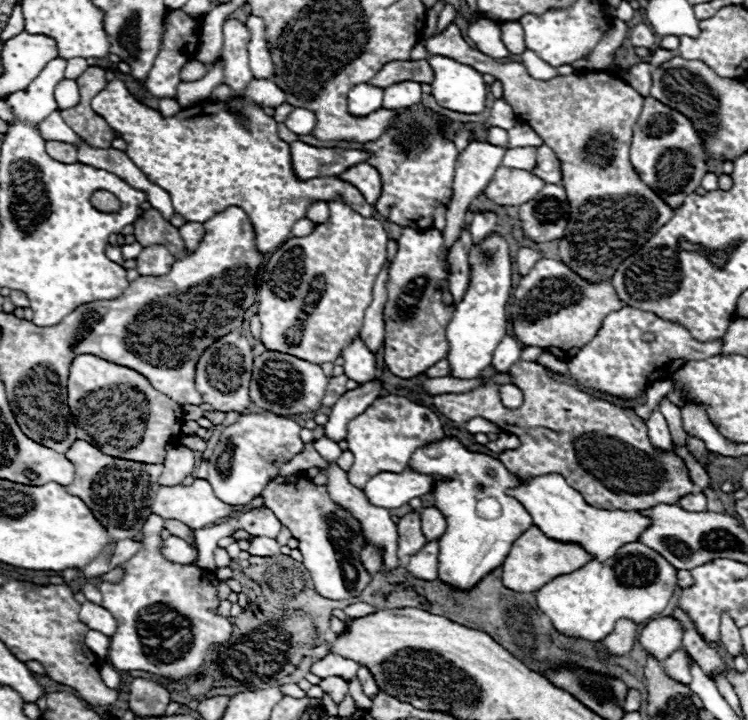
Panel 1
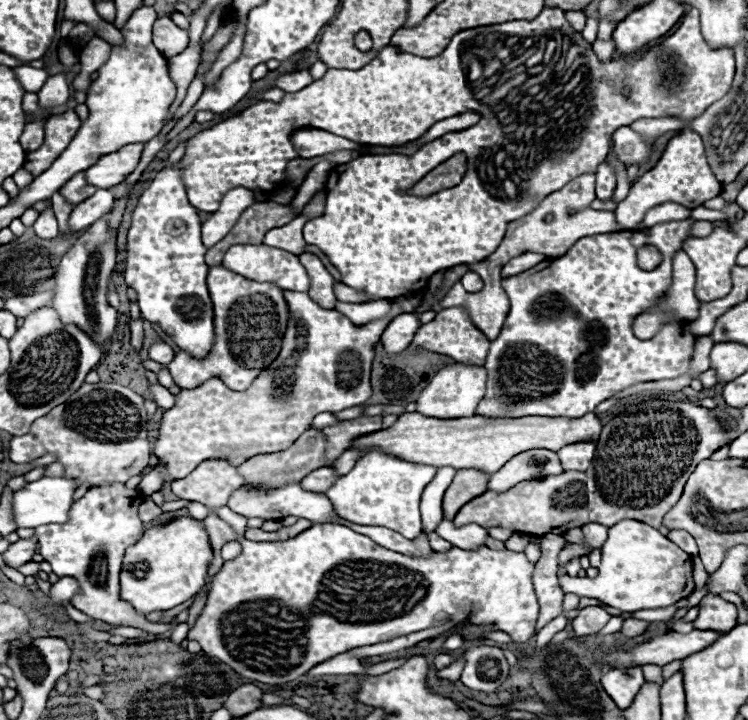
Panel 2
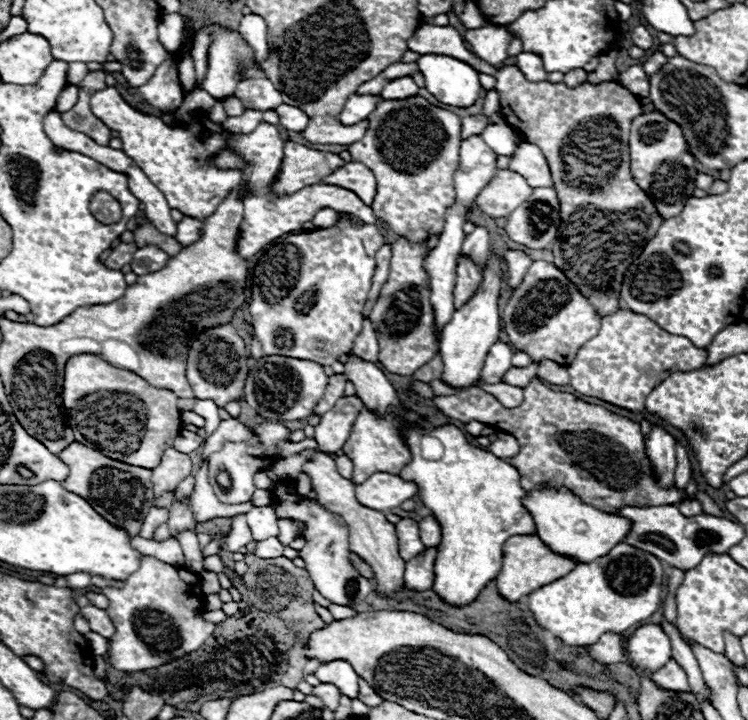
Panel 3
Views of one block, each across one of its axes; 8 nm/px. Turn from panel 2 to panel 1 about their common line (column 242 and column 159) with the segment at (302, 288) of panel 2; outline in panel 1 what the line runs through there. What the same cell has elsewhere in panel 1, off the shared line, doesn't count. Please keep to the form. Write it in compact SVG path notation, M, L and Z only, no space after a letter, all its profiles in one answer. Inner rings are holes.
M154 244L154 246L146 246L136 260L138 260L136 270L138 270L140 274L162 276L162 274L168 274L168 272L170 272L172 264L176 262L176 256L170 254L170 252L166 250L166 246Z

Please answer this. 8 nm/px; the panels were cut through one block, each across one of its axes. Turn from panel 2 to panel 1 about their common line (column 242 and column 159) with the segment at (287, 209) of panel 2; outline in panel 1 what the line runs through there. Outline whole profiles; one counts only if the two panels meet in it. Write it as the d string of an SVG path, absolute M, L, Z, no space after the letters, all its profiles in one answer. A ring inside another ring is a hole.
M148 208L140 214L140 218L134 222L134 236L142 246L162 244L170 252L184 252L184 240L168 220L162 218L162 214L154 208Z

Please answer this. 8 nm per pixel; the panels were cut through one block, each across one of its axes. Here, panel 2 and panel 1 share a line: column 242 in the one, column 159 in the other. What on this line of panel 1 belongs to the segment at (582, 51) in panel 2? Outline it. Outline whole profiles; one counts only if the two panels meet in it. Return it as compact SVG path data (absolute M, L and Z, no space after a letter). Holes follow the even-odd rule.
M226 20L224 22L224 46L222 46L222 58L224 58L224 84L232 90L228 100L240 100L242 108L234 110L228 106L228 100L224 102L214 102L214 100L204 100L196 106L182 108L176 116L162 116L160 110L148 108L142 102L138 102L126 84L122 80L110 80L102 92L98 92L92 98L92 108L98 112L110 128L126 142L126 154L142 172L148 176L150 182L166 190L172 198L172 206L176 213L181 214L187 222L204 222L206 218L214 216L216 212L226 210L228 206L240 206L252 220L254 232L256 232L256 244L260 252L272 252L276 250L286 236L292 230L292 224L300 218L306 216L306 208L316 202L328 202L334 196L342 194L344 200L362 216L372 216L374 206L366 202L362 192L348 184L346 180L338 176L322 176L322 178L312 178L312 180L298 180L292 168L292 156L290 156L290 146L278 138L276 132L276 120L272 116L266 116L262 106L246 98L246 86L254 80L250 68L248 68L248 42L250 42L250 30L244 22L240 20ZM240 116L248 120L244 126Z

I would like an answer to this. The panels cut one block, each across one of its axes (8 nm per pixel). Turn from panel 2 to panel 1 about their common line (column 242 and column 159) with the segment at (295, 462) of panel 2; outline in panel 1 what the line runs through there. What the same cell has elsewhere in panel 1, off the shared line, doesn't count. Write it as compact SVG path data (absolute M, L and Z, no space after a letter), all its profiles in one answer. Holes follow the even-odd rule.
M76 440L66 458L76 466L74 482L66 488L72 496L78 496L94 514L94 518L106 528L112 540L134 538L142 530L144 522L152 514L150 506L158 490L158 476L164 470L164 464L142 464L122 458L112 458L84 440Z

